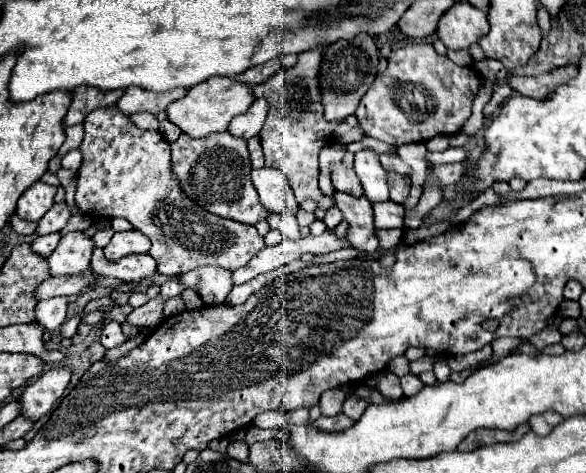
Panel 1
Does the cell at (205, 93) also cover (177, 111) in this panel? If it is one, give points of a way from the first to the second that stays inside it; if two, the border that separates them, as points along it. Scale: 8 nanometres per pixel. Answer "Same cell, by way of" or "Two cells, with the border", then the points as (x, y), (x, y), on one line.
Same cell, by way of (194, 107)

